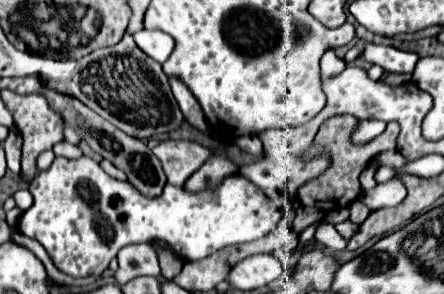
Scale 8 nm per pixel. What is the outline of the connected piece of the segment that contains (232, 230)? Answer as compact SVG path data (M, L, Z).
M80 156L76 160L54 158L48 170L34 176L34 180L30 182L30 192L34 196L34 204L18 220L18 230L30 238L36 238L50 254L54 266L74 278L100 276L108 268L110 260L118 254L118 250L126 244L164 240L182 260L200 260L224 246L258 240L272 232L282 220L282 210L272 204L268 196L242 174L226 176L216 186L216 190L190 194L184 188L166 184L164 192L158 198L146 198L130 182L120 182L108 176L98 166L98 162L88 156Z

